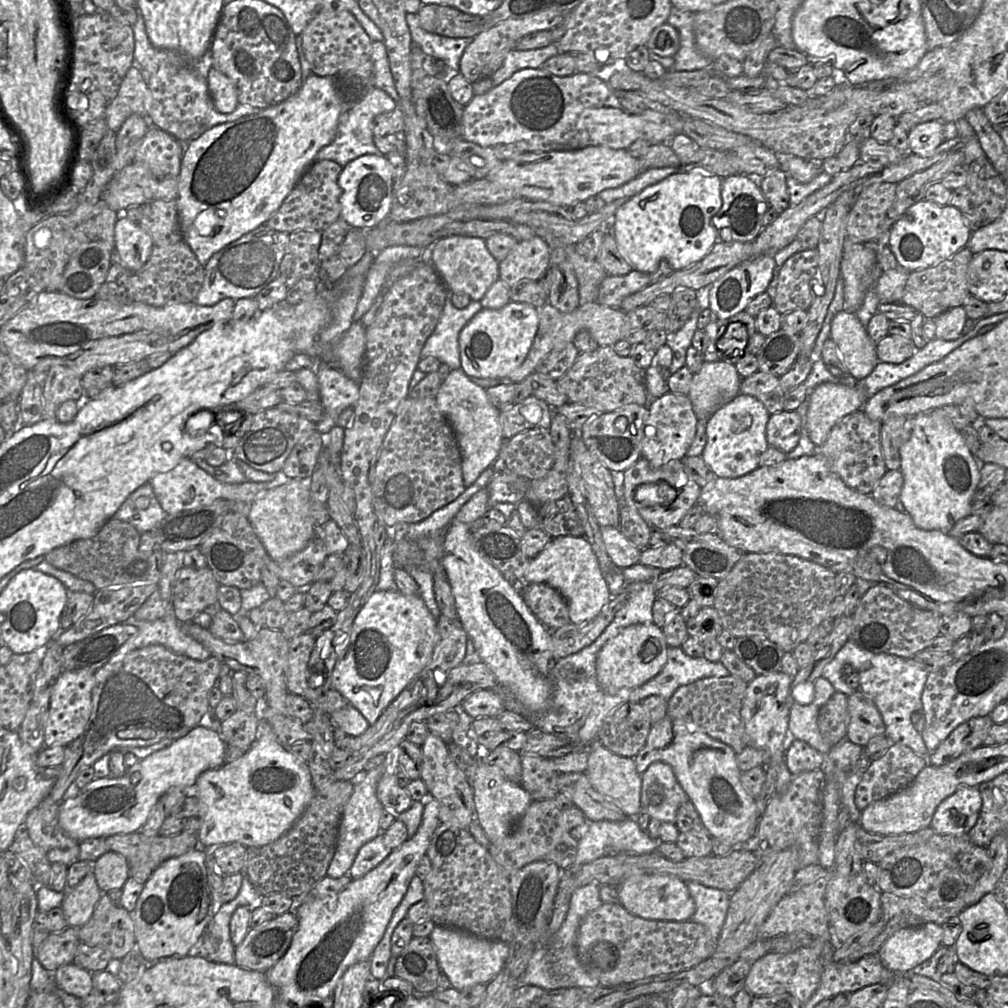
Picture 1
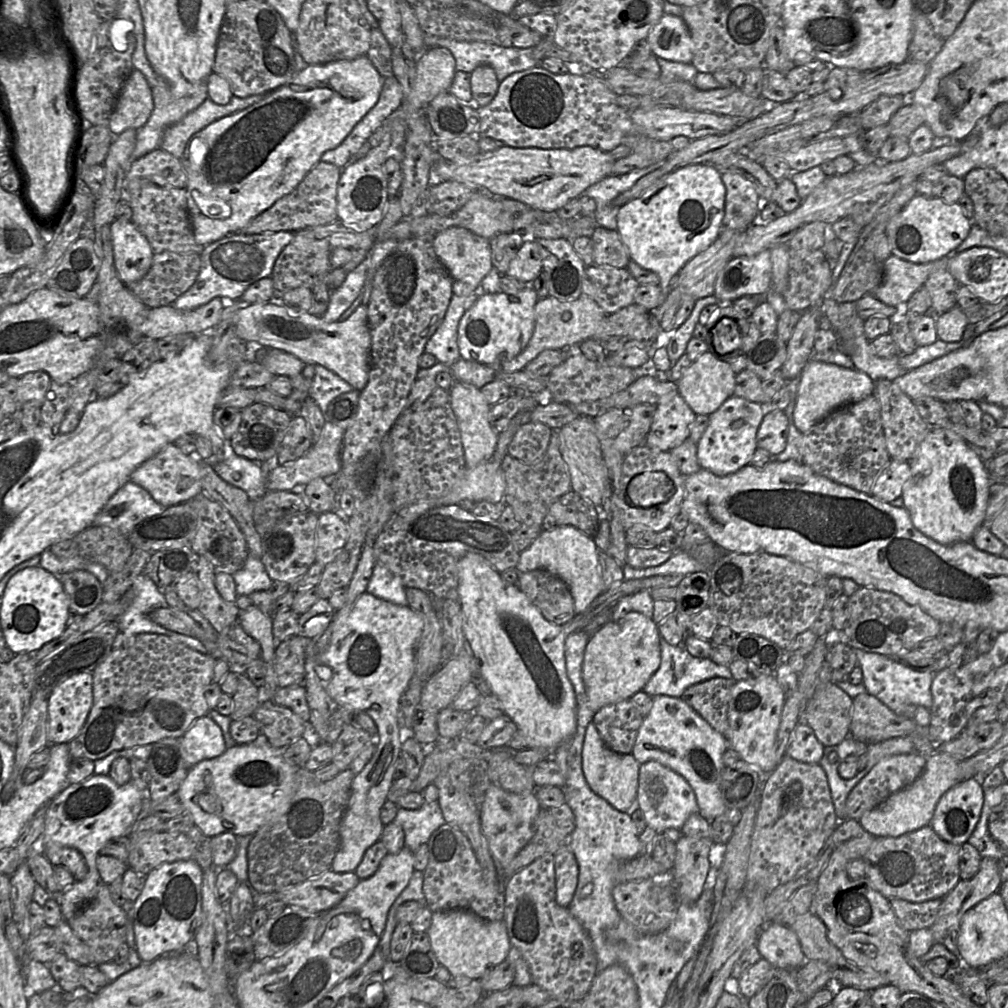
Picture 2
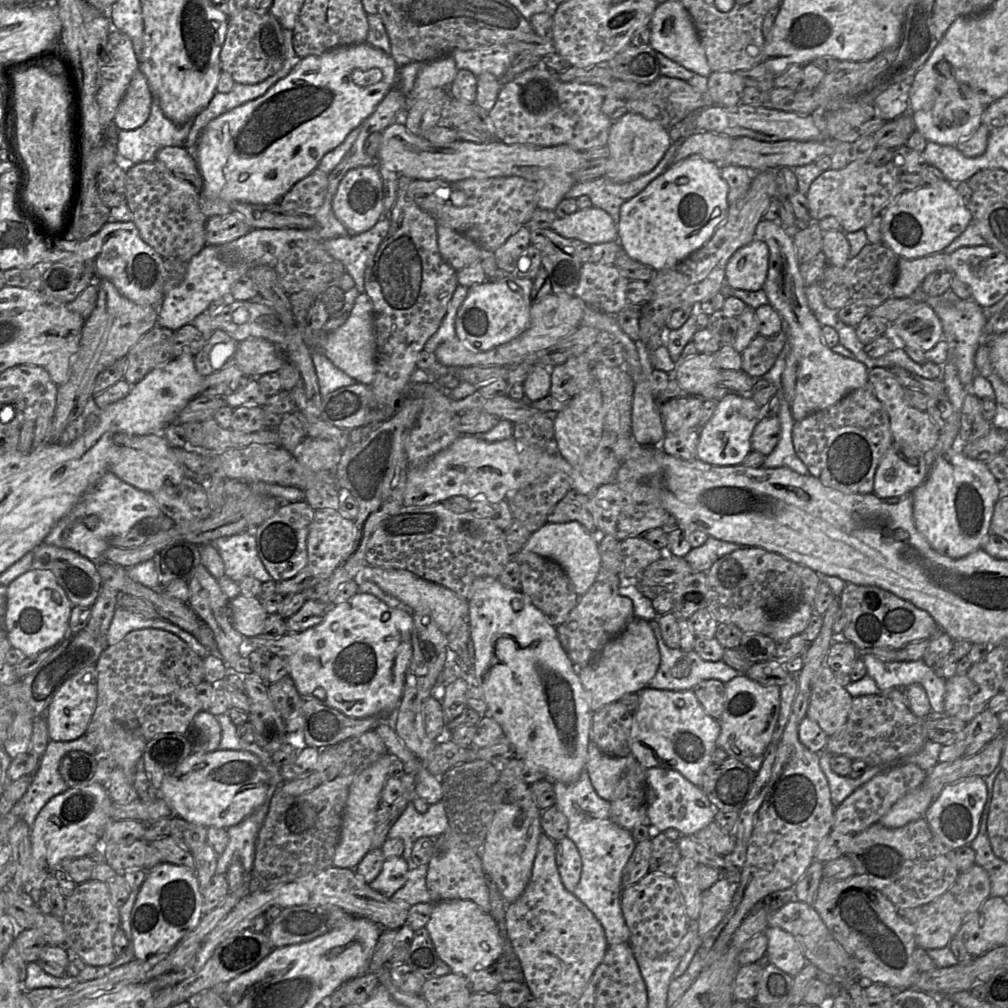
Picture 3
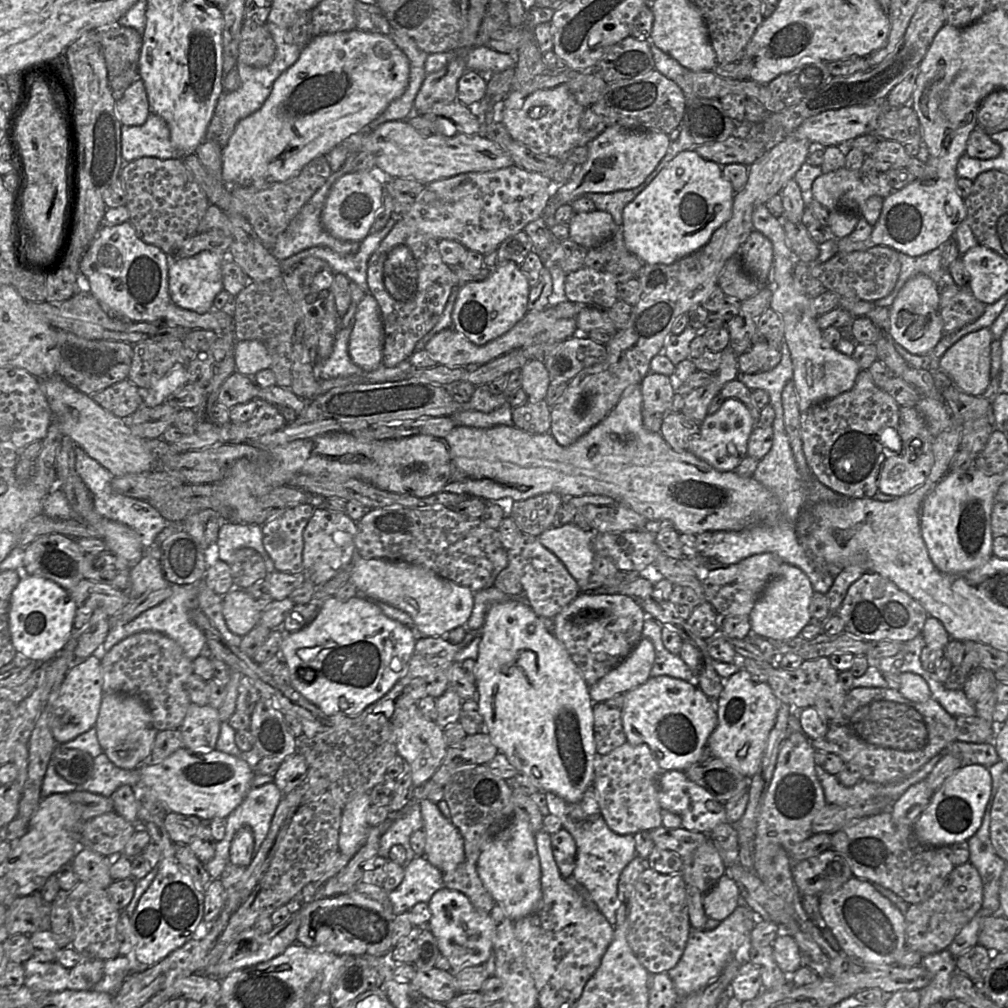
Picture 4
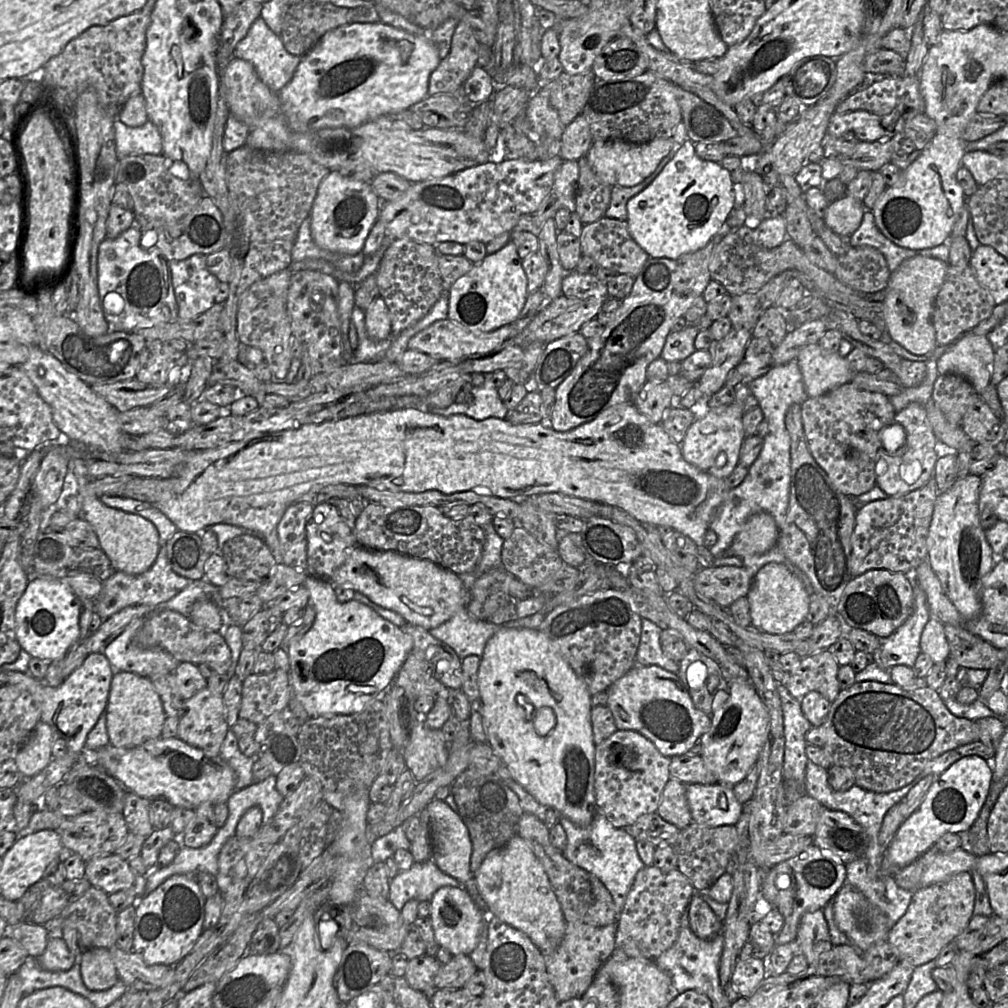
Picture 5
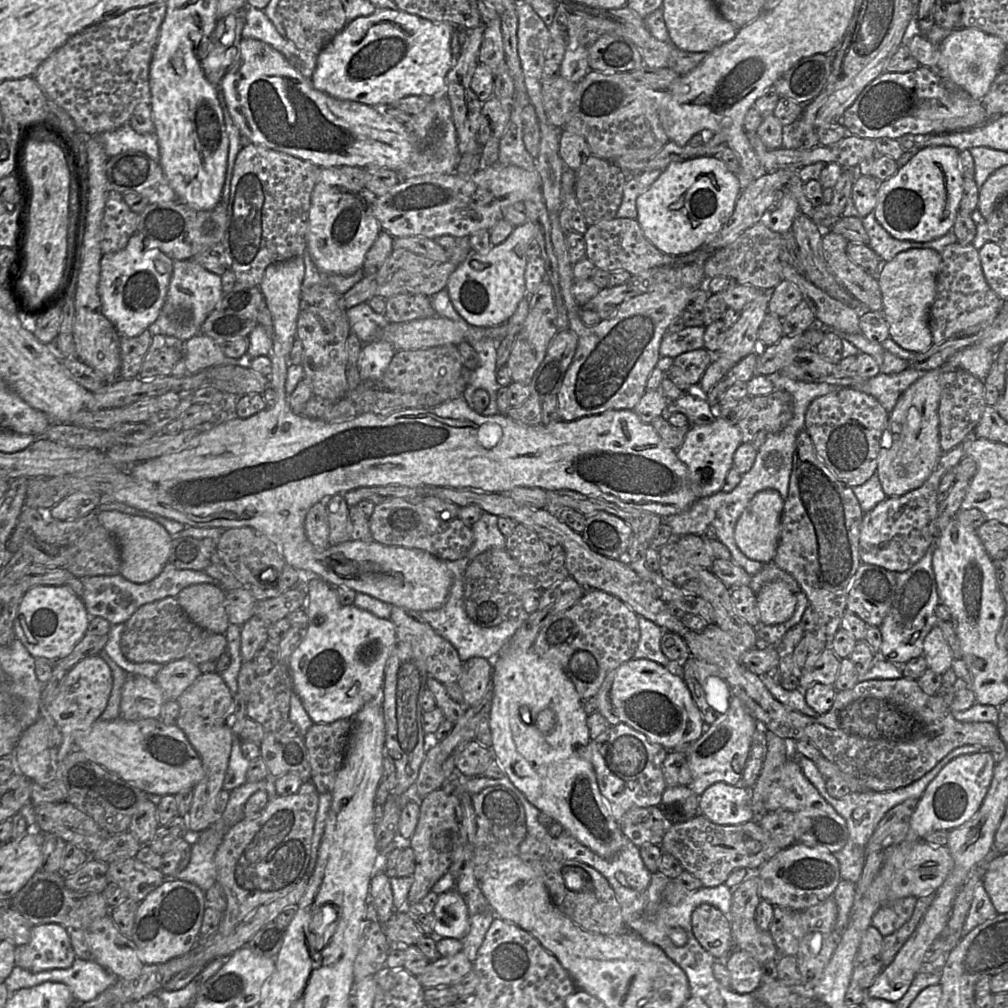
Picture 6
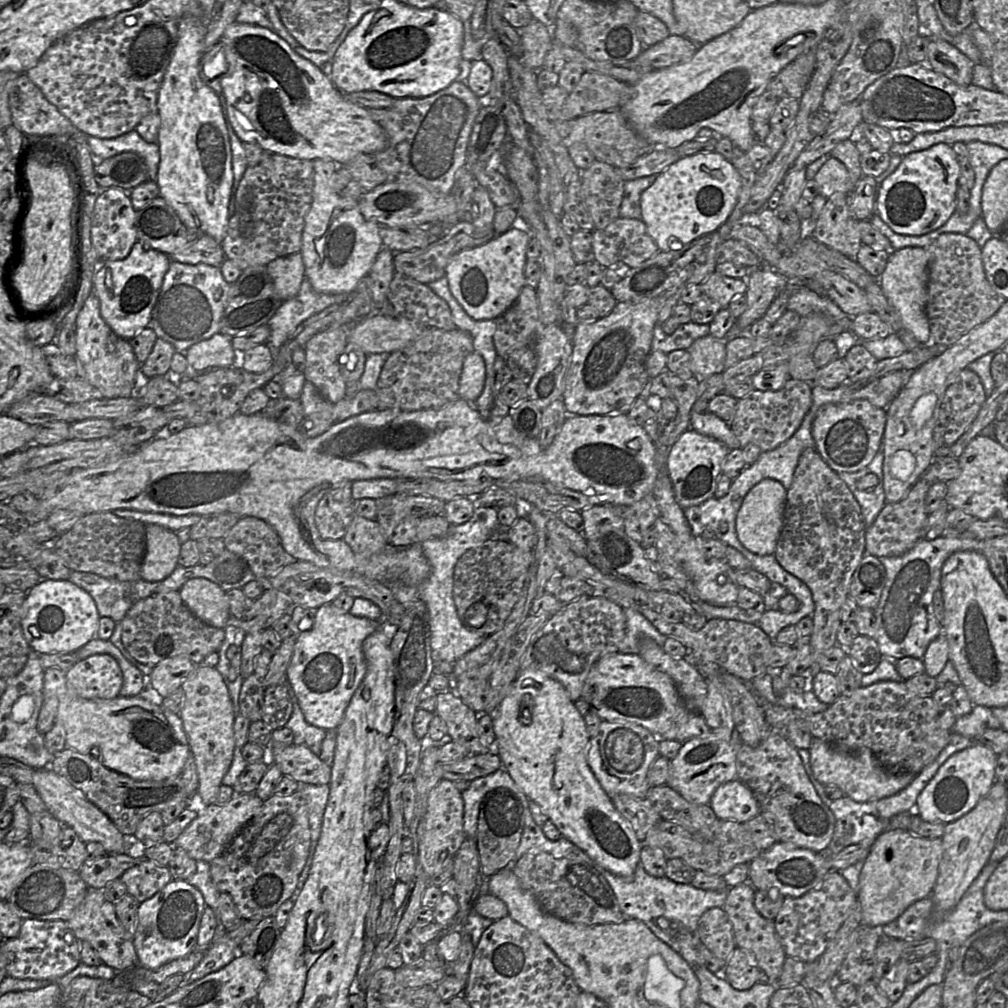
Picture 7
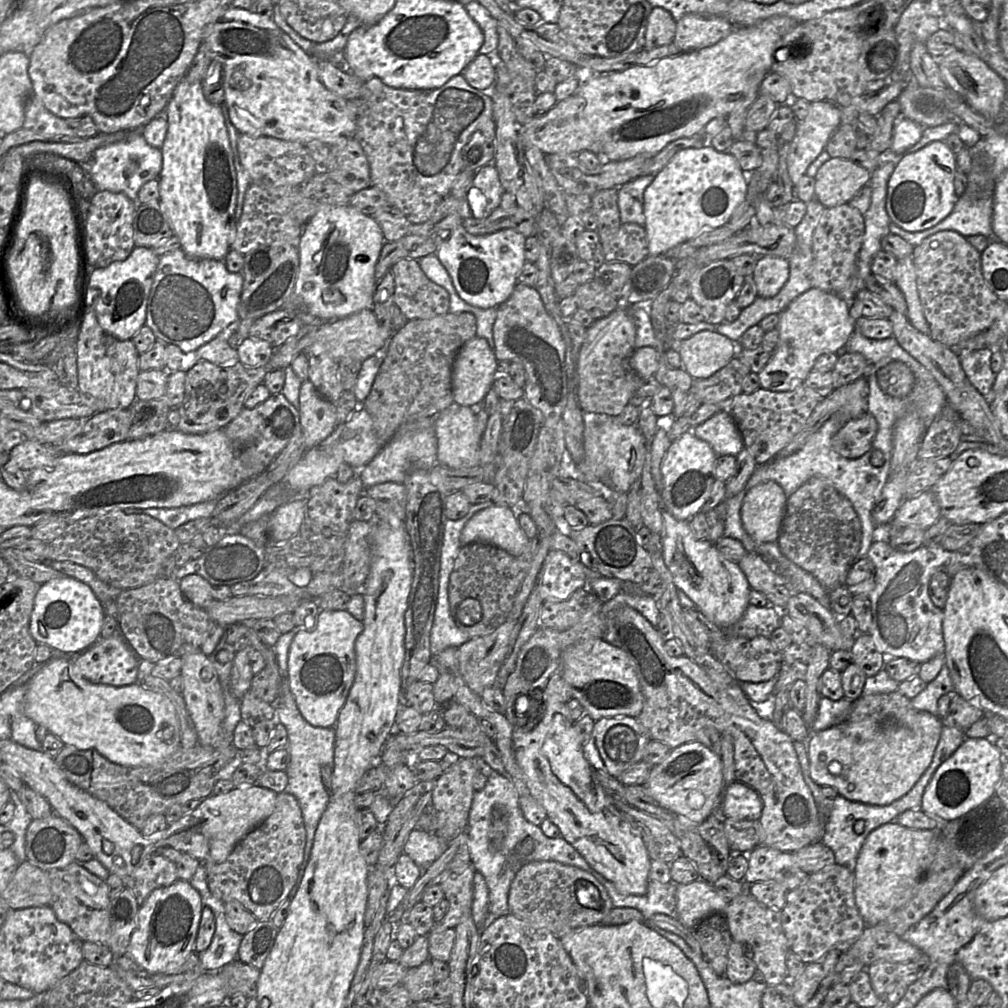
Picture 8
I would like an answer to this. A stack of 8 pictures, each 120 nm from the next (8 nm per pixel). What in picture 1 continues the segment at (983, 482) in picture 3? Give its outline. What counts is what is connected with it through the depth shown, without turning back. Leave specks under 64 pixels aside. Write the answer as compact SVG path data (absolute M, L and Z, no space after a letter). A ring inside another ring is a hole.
M926 411L912 417L910 438L900 448L903 486L899 501L914 524L923 530L939 530L948 532L956 522L971 514L971 502L980 481L981 463L968 449L960 431L937 411Z

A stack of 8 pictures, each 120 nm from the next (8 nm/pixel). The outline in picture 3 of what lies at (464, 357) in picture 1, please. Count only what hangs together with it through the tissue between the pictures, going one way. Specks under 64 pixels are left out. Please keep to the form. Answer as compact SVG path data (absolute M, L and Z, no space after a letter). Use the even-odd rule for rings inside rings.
M509 274L499 282L484 282L468 289L468 295L456 314L456 337L470 351L479 353L507 343L530 325L533 280Z

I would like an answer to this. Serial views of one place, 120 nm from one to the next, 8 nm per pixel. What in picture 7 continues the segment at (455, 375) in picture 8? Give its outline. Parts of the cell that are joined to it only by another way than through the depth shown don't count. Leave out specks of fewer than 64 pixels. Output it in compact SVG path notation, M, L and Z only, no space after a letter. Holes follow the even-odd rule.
M476 351L464 360L459 380L459 397L476 401L481 395L486 380L486 366L483 357Z

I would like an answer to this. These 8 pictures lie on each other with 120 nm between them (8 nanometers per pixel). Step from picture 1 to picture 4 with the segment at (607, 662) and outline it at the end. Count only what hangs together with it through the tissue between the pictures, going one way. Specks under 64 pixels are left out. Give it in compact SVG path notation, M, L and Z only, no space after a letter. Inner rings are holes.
M642 637L628 657L597 683L589 687L589 693L594 703L604 703L617 694L626 694L628 691L644 684L650 678L650 672L655 661L655 649L652 642Z

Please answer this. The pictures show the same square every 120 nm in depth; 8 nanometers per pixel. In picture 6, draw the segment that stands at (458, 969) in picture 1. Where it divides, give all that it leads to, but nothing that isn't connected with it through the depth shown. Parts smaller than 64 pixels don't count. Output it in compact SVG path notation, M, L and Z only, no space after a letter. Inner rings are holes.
M456 890L438 895L433 909L434 935L462 940L469 932L469 913L464 897Z

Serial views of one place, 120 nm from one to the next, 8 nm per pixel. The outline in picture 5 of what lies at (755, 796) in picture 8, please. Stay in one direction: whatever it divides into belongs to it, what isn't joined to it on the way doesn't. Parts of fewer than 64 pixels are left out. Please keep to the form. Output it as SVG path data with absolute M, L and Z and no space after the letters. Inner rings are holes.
M721 783L685 785L693 822L707 827L735 826L742 814L744 804L736 799L733 786ZM725 795L727 808L722 809L719 807L719 799Z

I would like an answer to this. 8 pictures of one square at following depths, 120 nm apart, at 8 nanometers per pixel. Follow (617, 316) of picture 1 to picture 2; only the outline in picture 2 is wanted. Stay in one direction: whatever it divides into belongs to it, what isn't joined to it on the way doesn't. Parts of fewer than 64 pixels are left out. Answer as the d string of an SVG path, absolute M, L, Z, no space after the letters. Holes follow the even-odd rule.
M585 294L571 301L560 301L550 295L540 298L535 305L535 327L528 345L512 359L497 360L490 367L496 372L517 372L544 350L575 348L584 340L594 338L605 317L600 306Z

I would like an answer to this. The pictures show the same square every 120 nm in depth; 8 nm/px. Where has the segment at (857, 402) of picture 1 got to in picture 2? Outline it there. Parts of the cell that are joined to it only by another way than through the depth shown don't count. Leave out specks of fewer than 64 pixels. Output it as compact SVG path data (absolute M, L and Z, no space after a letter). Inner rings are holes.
M810 359L799 377L793 413L794 425L799 432L806 433L835 409L845 404L862 401L873 395L874 391L875 382L864 372Z

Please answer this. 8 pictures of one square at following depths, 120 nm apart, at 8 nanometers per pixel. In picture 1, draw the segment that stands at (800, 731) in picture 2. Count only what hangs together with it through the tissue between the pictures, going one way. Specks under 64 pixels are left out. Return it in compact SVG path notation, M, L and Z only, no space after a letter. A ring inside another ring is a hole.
M788 739L785 761L789 771L793 775L804 771L820 769L824 762L821 752L798 739Z

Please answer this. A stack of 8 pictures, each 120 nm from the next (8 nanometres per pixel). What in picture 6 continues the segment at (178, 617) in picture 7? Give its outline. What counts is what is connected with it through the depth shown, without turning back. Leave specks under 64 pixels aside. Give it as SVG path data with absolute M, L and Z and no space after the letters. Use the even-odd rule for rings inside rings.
M166 597L142 605L126 622L121 638L121 650L132 662L166 664L177 659L189 659L196 664L217 661L226 653L225 634L212 633L196 625L185 613L176 597Z

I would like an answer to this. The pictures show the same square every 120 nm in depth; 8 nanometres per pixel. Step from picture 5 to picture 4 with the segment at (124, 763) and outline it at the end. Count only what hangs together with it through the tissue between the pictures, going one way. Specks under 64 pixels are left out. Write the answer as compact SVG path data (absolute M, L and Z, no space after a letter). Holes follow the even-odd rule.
M184 747L158 763L146 762L138 768L141 784L150 789L169 811L197 816L202 821L210 821L216 817L227 818L253 787L254 772L249 764L234 755L217 749L198 752Z

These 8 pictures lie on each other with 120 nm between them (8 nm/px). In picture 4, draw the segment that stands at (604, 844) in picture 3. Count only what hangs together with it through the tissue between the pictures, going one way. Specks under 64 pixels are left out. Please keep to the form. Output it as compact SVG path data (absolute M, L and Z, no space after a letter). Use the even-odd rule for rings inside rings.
M592 786L576 803L569 803L552 792L538 791L530 797L543 816L549 814L557 816L561 820L563 828L574 838L577 846L577 859L572 876L576 882L589 891L597 909L612 926L615 926L619 877L623 869L637 855L634 836L617 834L608 827Z

